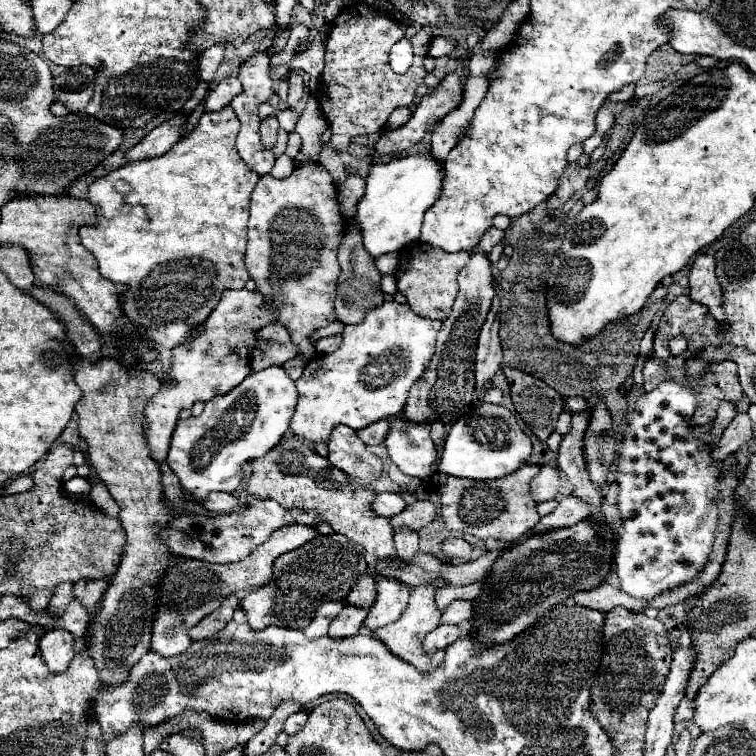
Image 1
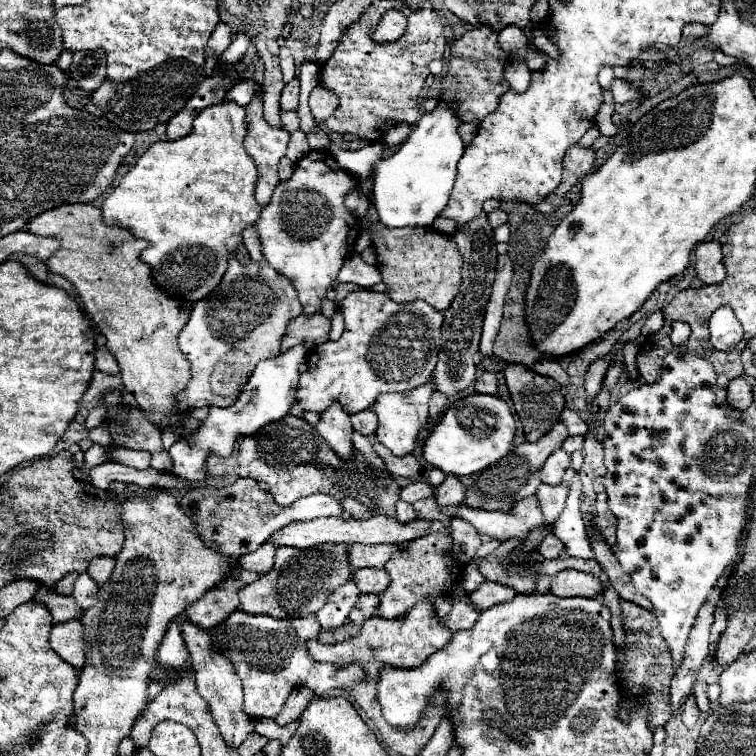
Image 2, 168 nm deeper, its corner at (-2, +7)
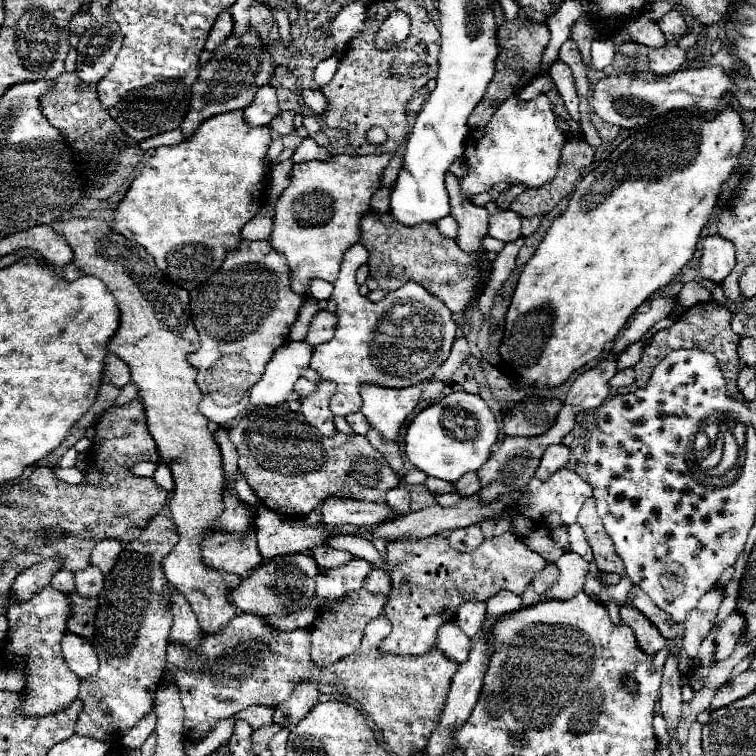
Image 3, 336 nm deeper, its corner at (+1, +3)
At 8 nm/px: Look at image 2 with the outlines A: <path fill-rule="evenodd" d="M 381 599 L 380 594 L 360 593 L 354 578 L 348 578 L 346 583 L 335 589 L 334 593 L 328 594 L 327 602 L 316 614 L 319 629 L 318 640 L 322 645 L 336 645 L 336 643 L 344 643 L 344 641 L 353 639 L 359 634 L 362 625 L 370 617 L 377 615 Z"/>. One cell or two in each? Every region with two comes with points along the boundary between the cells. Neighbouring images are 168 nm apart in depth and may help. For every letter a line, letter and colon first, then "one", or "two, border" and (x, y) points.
A: two, border (360, 593), (355, 604), (340, 625), (334, 628), (321, 628)

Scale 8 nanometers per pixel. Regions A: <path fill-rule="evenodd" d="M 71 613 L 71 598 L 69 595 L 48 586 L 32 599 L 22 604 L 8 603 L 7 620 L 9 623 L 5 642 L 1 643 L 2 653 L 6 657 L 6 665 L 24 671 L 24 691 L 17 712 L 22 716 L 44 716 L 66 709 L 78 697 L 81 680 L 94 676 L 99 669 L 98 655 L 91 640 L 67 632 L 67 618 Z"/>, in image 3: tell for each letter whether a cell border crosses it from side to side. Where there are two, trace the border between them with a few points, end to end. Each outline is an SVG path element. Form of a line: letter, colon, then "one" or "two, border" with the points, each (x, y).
A: two, border (67, 632), (60, 641), (61, 654), (64, 663), (81, 679)

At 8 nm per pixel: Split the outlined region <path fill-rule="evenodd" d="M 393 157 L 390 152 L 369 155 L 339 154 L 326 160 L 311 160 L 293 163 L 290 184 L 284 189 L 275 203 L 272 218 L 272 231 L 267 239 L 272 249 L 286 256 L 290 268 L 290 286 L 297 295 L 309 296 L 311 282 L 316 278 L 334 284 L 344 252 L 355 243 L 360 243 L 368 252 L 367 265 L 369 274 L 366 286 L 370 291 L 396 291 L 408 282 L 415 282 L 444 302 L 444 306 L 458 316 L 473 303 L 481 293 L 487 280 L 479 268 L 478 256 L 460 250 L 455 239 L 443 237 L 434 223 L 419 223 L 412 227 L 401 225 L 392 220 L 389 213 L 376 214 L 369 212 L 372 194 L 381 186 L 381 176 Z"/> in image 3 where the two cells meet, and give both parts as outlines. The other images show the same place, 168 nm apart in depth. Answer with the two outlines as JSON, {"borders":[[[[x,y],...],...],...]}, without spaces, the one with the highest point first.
{"borders":[[[[390,152],[369,155],[339,154],[326,160],[293,163],[290,184],[275,203],[272,231],[267,239],[272,249],[286,256],[290,268],[290,286],[297,295],[309,296],[311,282],[316,278],[334,284],[344,252],[359,243],[359,221],[369,212],[372,194],[381,186],[381,176],[393,157]]],[[[368,212],[359,221],[359,243],[367,249],[369,274],[366,286],[370,291],[396,291],[408,282],[415,282],[444,302],[458,316],[473,303],[487,280],[479,268],[478,256],[460,250],[455,239],[443,237],[434,223],[419,223],[412,227],[392,220],[389,213]]]]}

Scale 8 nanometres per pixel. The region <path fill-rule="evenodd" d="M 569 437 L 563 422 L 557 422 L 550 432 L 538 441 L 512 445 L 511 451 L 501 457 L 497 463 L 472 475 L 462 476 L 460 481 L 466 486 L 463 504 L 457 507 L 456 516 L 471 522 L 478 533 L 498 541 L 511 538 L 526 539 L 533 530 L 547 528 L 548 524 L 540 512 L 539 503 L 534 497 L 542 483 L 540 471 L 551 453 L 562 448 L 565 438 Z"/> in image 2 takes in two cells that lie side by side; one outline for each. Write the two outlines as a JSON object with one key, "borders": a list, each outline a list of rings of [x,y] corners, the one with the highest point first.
{"borders":[[[[557,422],[550,432],[538,441],[519,443],[512,445],[511,451],[501,457],[497,463],[489,465],[486,469],[475,472],[472,475],[462,476],[460,481],[466,486],[466,496],[462,505],[473,509],[510,510],[514,501],[520,501],[524,497],[534,496],[540,483],[540,471],[551,453],[562,448],[565,438],[569,437],[567,427],[563,422]]],[[[534,496],[514,501],[508,511],[486,511],[461,504],[457,507],[456,516],[470,521],[478,533],[500,542],[511,538],[523,540],[533,530],[548,527]]]]}

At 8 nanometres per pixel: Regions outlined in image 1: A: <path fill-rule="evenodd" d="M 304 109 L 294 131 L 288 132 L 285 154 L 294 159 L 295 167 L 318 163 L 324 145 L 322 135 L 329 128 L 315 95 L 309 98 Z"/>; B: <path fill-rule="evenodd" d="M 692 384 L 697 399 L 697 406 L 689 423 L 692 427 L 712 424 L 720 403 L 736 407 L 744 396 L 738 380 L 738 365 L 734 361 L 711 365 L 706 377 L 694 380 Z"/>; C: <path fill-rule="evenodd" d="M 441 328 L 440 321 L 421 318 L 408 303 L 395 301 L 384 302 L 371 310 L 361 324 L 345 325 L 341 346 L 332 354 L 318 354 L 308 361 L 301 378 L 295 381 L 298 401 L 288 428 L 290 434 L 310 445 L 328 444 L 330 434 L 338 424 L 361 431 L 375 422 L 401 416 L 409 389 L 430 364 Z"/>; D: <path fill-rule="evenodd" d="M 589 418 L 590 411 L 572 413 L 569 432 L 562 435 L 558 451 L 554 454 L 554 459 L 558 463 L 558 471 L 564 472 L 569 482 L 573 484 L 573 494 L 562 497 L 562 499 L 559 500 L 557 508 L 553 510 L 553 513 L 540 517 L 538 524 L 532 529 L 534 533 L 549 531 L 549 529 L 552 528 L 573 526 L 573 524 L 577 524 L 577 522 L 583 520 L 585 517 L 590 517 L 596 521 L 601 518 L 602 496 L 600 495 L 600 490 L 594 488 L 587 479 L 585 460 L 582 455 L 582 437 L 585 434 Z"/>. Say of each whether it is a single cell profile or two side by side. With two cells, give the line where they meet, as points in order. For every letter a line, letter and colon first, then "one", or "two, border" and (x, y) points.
A: two, border (294, 130), (301, 141), (294, 158)
B: one
C: one
D: two, border (572, 494), (582, 498), (590, 506), (590, 516)

